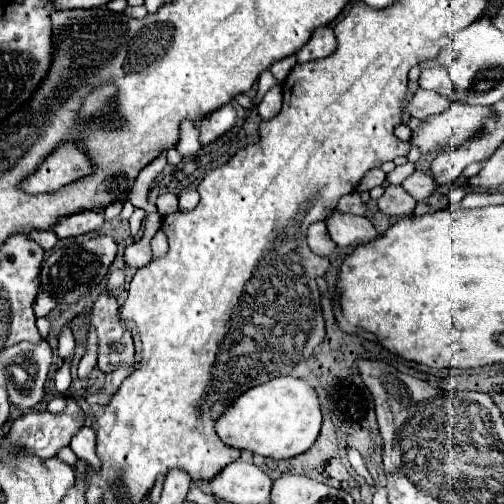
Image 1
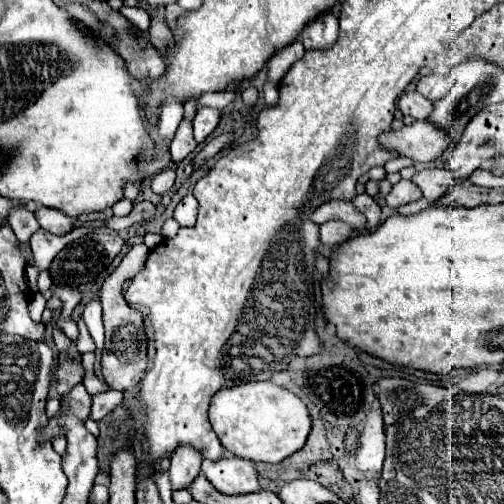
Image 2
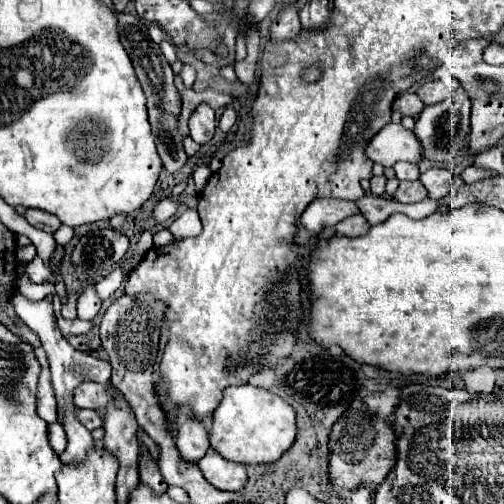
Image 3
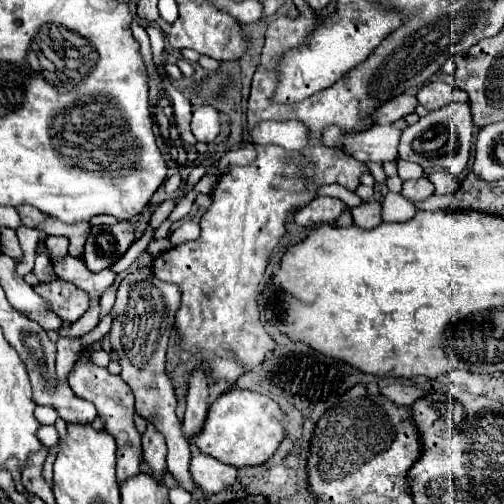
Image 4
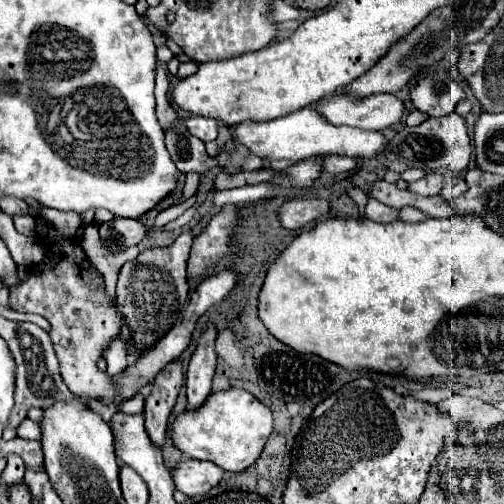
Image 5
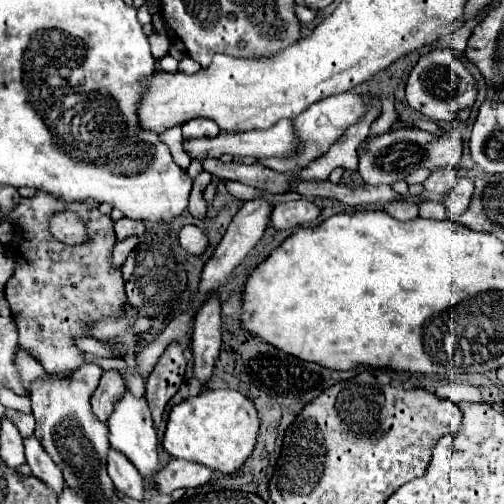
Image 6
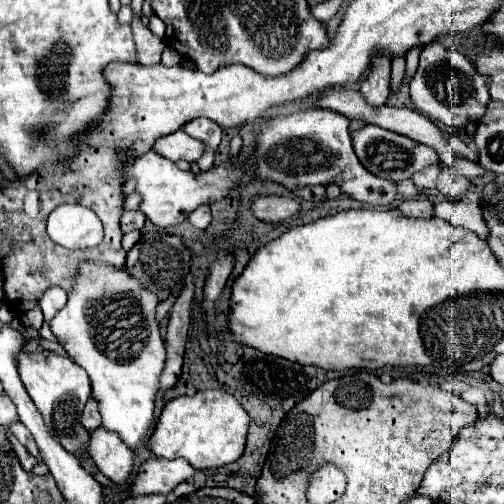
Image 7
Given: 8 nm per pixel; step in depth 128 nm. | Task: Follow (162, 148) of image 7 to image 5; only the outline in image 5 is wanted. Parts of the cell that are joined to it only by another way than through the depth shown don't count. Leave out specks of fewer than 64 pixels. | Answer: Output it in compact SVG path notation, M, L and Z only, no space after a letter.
M302 108L298 112L268 122L244 122L236 128L236 136L240 144L244 144L248 152L256 154L258 158L292 160L292 162L300 162L318 154L376 158L386 148L386 138L382 132L360 130L352 126L332 126L326 120L322 120L322 116L318 116L312 108Z

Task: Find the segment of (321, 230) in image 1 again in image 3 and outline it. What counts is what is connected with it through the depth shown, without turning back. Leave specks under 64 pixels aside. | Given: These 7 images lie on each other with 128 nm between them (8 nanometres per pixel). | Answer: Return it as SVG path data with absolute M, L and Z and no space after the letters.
M362 214L348 216L348 218L344 218L340 224L336 224L336 234L350 236L350 238L364 236L368 230L370 230L370 224L368 224L368 220L366 220Z

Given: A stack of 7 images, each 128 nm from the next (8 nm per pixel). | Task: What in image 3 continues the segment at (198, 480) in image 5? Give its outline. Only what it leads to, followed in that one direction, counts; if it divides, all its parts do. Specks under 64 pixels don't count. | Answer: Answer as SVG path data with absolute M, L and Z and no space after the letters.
M208 452L200 462L198 468L202 470L204 478L218 490L228 490L228 492L238 492L244 488L248 476L246 476L246 466L228 462L216 452Z

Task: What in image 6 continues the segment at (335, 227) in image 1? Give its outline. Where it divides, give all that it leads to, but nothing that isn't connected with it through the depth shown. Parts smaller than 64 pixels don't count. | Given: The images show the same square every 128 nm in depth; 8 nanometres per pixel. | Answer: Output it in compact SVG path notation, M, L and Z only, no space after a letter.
M304 198L282 202L282 204L276 204L272 210L272 226L276 230L290 230L294 226L316 220L318 214L320 214L320 208L314 202L308 202Z

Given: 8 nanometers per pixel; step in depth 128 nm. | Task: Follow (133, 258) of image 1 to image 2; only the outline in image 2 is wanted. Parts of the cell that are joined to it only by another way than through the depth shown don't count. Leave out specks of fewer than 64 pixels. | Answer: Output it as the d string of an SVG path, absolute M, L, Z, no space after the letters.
M136 244L130 248L130 252L124 256L122 264L106 278L106 282L100 288L102 294L102 316L104 316L104 328L106 328L106 344L104 344L104 352L102 352L102 374L104 380L110 388L114 390L128 390L128 388L136 388L140 384L140 380L144 378L146 366L148 366L148 344L146 344L146 330L144 330L144 316L142 312L130 308L126 304L126 300L122 298L122 286L128 278L132 278L132 274L136 274L138 270L144 268L146 264L146 252L148 248L144 244Z

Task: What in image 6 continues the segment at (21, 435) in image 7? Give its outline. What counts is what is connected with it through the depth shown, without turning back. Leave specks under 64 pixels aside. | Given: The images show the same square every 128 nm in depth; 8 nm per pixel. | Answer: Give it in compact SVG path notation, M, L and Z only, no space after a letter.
M36 436L24 438L24 448L26 448L26 464L32 468L32 474L46 482L50 488L54 488L56 494L62 492L62 472L60 468L52 462L48 452L42 448L42 444L36 440Z

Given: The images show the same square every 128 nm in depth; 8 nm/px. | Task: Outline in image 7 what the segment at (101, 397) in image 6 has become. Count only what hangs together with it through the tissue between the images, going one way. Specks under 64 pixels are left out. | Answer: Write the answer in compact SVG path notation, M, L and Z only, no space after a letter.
M90 400L82 412L82 418L80 418L80 424L86 428L86 430L96 430L102 422L102 416L98 412L98 404L96 400Z

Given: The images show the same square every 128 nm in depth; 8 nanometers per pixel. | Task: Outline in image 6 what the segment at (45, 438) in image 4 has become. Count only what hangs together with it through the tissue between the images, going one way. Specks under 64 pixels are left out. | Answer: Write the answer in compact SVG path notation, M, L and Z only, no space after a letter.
M6 410L4 418L12 420L22 436L34 434L34 416L32 414L24 414L24 412L18 412L18 410Z

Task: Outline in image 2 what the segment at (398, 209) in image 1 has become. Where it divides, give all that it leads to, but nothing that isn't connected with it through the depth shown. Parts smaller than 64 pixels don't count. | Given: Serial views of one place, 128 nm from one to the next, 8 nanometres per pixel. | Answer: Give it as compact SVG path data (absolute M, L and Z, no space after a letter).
M400 180L394 188L392 188L392 192L386 196L386 202L388 202L388 206L390 208L400 208L400 206L404 206L404 204L408 204L408 202L414 202L414 200L420 200L422 198L422 192L420 192L420 188L414 184L414 182L410 182L410 180Z

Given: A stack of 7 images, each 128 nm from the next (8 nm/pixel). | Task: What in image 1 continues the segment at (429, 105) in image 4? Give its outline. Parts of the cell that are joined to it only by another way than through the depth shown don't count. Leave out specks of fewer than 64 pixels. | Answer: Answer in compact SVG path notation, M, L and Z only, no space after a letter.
M444 66L422 70L418 82L420 82L420 88L424 88L424 90L434 90L442 96L448 96L450 100L454 96L454 88L452 88L452 82L448 80L448 70Z

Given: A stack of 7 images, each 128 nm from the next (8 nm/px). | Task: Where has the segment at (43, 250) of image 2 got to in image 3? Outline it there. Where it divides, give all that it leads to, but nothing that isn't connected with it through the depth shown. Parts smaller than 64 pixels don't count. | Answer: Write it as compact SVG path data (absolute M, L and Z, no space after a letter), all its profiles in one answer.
M164 198L164 200L160 200L160 204L154 208L154 220L158 222L158 224L162 224L162 222L166 222L168 218L172 218L174 214L176 214L176 210L180 208L180 200L172 200L172 198Z

